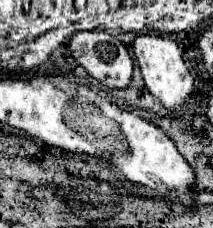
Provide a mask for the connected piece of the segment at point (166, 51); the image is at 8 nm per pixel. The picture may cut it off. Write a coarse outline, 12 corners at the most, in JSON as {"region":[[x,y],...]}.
{"region":[[134,38],[146,88],[168,110],[190,98],[194,78],[174,40]]}

